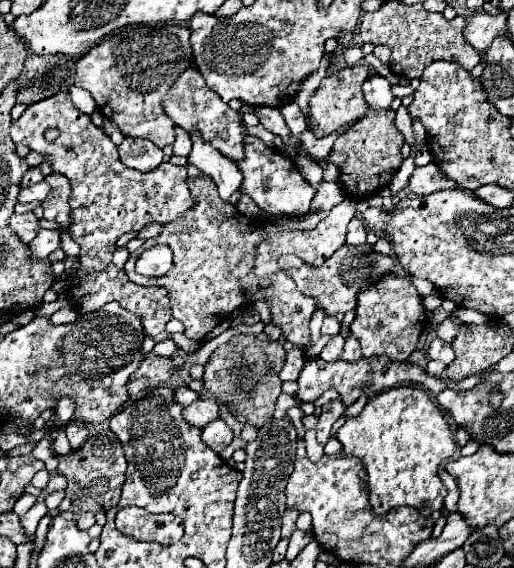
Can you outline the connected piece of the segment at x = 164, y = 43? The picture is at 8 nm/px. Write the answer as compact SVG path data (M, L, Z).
M130 25L120 29L100 45L94 45L76 63L76 85L90 91L98 109L104 117L114 121L126 137L150 139L156 147L166 147L174 143L174 121L164 113L160 99L178 79L182 69L192 67L194 57L190 49L190 29L184 25Z

